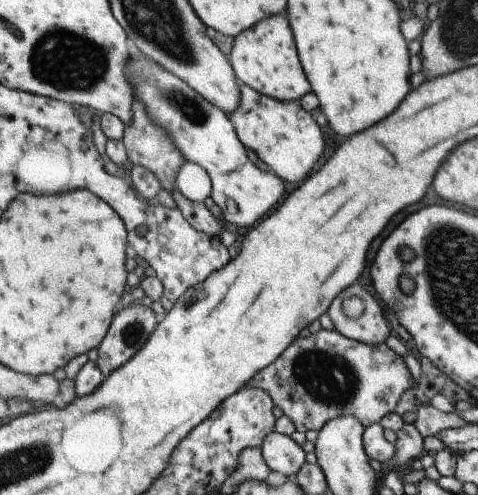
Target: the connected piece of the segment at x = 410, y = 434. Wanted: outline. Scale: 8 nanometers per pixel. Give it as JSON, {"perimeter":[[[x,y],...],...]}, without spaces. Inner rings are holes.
{"perimeter":[[[403,423],[402,428],[395,432],[395,440],[392,444],[394,445],[394,456],[380,464],[380,471],[376,473],[380,479],[383,479],[383,475],[387,471],[396,469],[398,466],[404,466],[408,460],[413,460],[415,456],[425,454],[422,447],[422,437],[413,424]]]}

